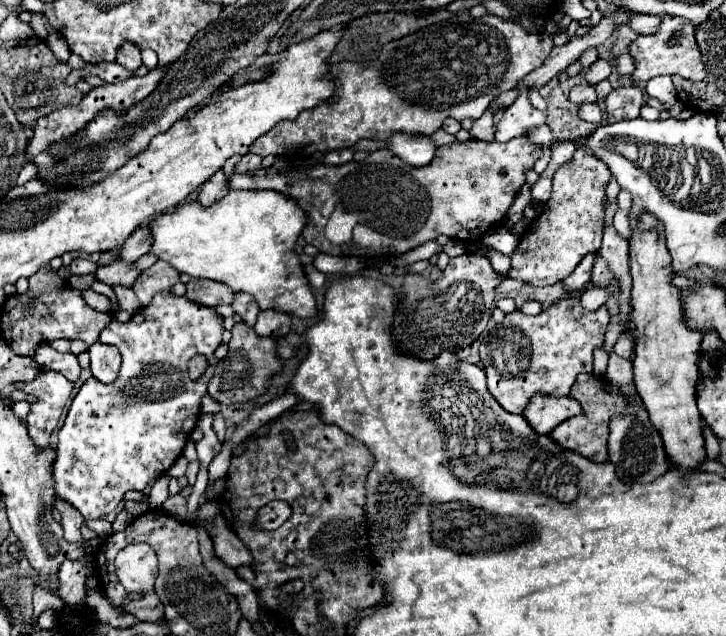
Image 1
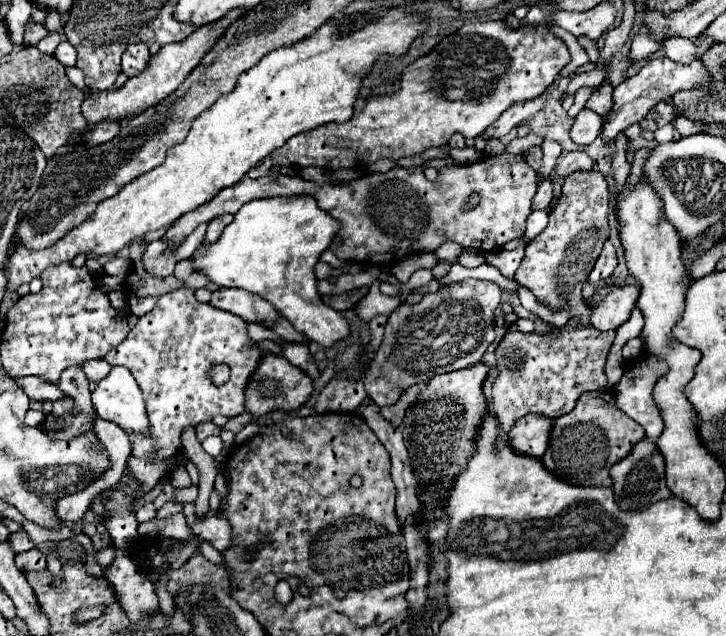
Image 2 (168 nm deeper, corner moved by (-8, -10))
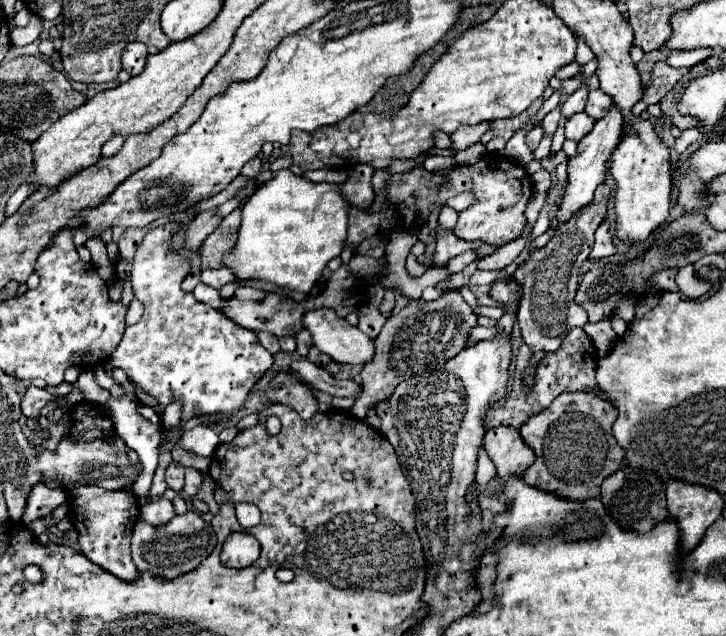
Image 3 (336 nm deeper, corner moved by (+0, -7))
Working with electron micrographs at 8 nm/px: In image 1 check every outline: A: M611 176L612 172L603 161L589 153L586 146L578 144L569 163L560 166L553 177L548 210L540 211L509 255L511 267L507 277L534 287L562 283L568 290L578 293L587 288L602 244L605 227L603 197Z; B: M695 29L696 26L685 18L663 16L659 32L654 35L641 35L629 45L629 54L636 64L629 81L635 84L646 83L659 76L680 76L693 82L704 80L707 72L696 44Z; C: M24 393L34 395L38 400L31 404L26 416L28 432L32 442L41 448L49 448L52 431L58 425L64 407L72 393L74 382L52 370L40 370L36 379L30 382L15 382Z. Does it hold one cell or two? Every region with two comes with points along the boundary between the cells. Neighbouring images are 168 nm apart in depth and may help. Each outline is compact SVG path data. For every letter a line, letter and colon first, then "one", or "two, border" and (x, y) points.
A: two, border (596, 252), (589, 252), (562, 283)
B: one
C: one

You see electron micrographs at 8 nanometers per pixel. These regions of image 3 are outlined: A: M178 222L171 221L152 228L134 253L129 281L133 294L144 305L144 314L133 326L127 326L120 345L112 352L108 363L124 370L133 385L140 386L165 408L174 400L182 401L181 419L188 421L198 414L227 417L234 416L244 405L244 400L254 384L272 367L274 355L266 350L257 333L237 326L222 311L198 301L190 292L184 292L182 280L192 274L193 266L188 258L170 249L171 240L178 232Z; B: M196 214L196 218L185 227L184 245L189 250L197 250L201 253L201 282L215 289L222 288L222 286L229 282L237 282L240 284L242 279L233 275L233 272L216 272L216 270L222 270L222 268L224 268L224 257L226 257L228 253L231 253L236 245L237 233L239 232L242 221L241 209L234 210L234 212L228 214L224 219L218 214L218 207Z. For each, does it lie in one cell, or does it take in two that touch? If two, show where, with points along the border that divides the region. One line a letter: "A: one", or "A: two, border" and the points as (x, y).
A: one
B: two, border (222, 219), (217, 227), (201, 242), (199, 250)

